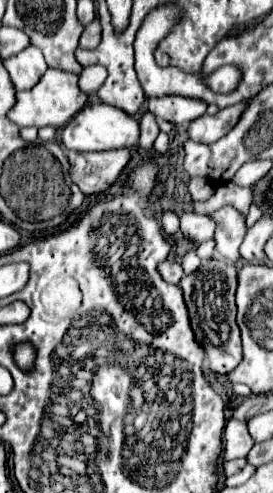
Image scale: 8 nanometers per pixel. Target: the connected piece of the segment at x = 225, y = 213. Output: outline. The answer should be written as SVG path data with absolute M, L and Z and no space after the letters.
M222 207L214 213L210 213L210 217L216 221L216 235L214 235L216 251L224 259L236 263L240 259L238 247L240 247L240 243L244 241L244 235L246 235L244 215L238 213L236 209L232 209L232 207Z

